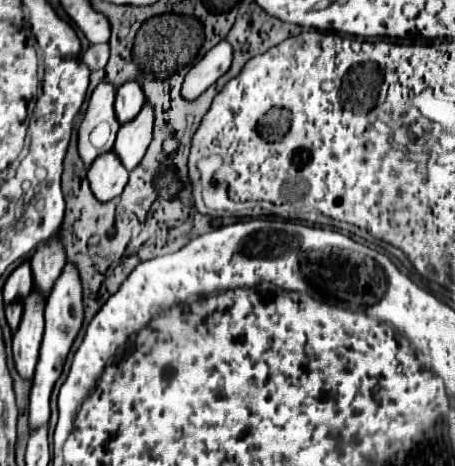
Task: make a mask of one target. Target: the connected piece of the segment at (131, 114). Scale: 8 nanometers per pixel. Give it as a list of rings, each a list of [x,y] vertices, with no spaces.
[[[125,83],[123,87],[119,87],[117,99],[115,99],[115,115],[117,115],[119,123],[125,125],[131,119],[135,119],[135,115],[139,115],[139,111],[141,111],[143,103],[145,103],[145,97],[143,97],[139,83]]]

